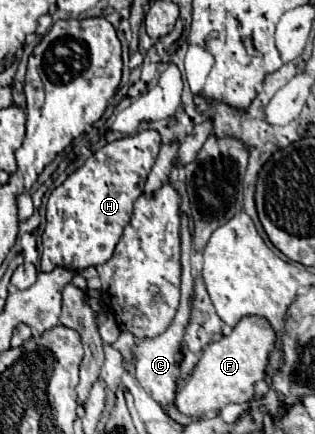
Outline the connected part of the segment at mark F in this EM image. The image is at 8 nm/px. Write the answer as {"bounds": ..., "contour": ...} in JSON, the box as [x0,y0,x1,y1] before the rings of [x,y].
{"bounds":[175,316,275,418],"contour":[[[249,316],[219,342],[209,344],[197,362],[193,374],[181,384],[175,406],[183,416],[199,418],[207,412],[219,412],[231,402],[249,402],[255,396],[255,384],[265,380],[265,370],[269,364],[269,354],[275,350],[275,330],[265,322],[265,318]]]}

